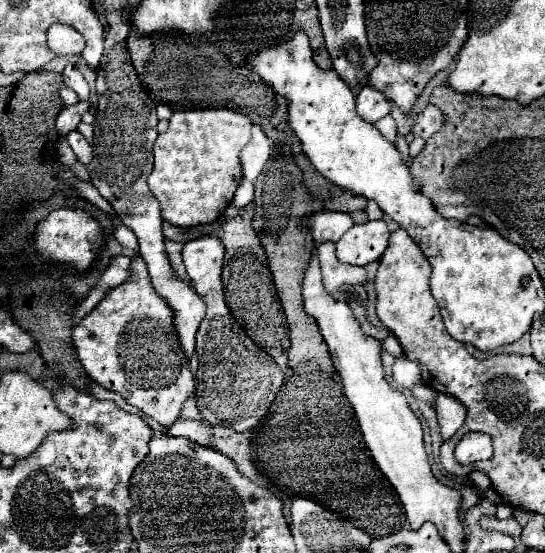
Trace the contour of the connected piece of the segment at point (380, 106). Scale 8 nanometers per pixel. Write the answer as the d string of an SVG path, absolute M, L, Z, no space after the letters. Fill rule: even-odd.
M365 86L357 94L357 112L365 120L369 120L371 124L375 124L383 116L387 116L389 110L391 110L391 102L379 90L375 90L371 86Z

